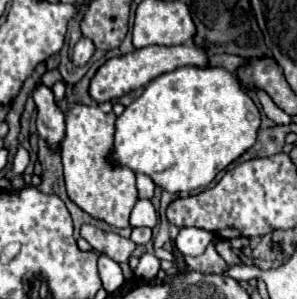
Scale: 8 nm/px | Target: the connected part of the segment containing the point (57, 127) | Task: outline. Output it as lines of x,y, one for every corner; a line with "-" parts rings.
38,86
32,94
38,108
38,136
44,138
50,150
58,150
64,140
64,112
56,106
52,90

